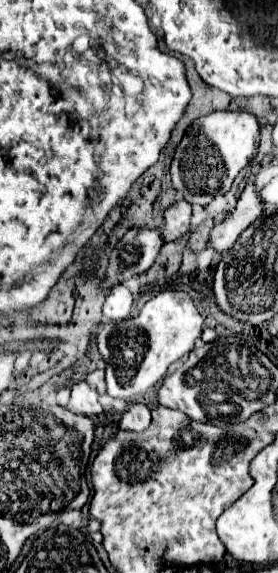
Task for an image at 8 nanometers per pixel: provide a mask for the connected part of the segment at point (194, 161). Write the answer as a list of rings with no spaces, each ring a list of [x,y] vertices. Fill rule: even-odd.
[[[212,112],[198,118],[182,138],[172,160],[172,186],[190,204],[206,206],[218,194],[226,194],[236,174],[254,158],[260,140],[260,124],[248,112]]]

